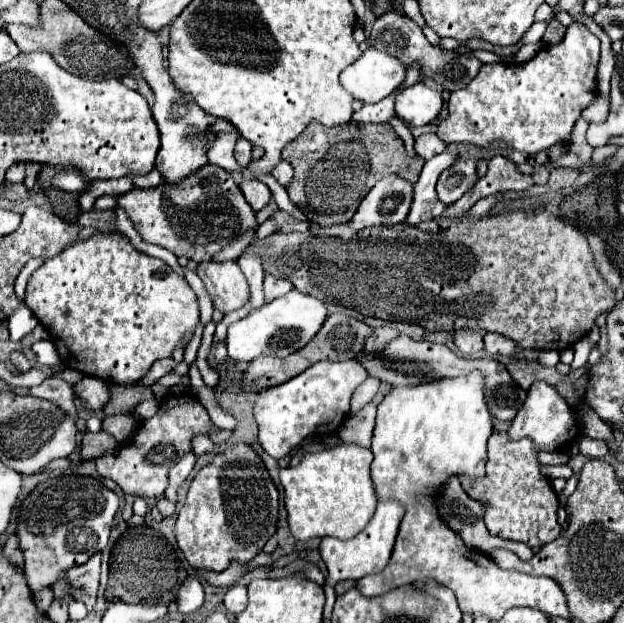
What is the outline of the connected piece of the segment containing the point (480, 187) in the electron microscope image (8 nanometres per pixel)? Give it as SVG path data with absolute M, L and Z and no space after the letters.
M493 157L489 161L489 169L483 177L479 177L479 181L475 183L475 187L471 191L467 191L459 201L455 201L443 215L445 217L459 217L465 215L479 199L493 195L497 191L527 191L533 185L533 179L529 175L521 175L515 169L515 163L509 161L507 157Z

